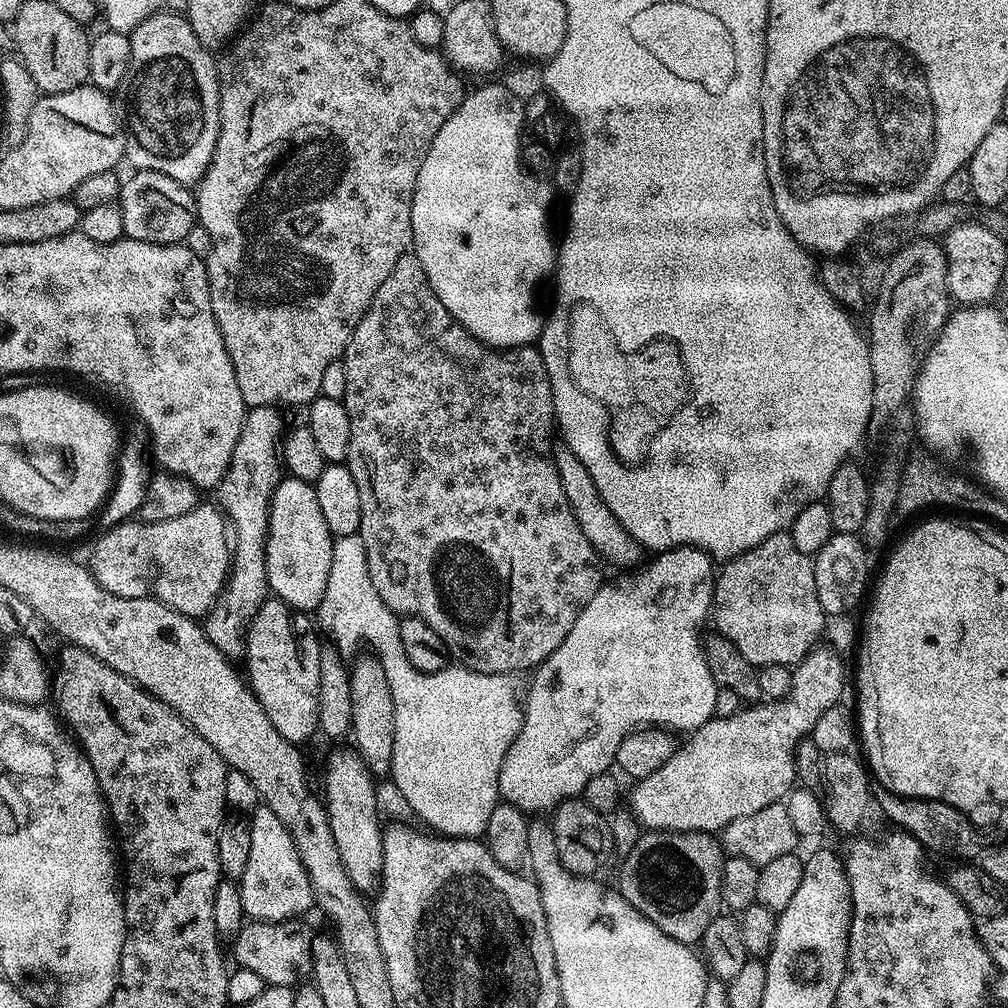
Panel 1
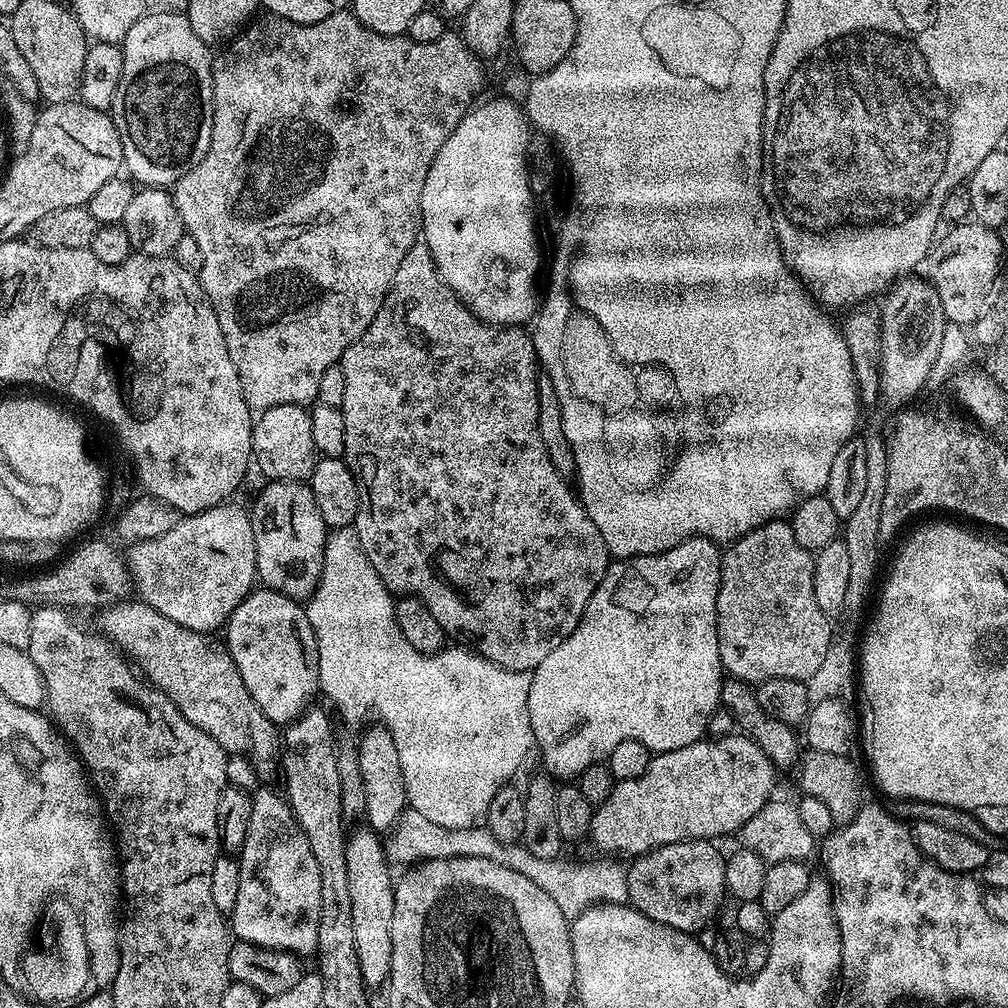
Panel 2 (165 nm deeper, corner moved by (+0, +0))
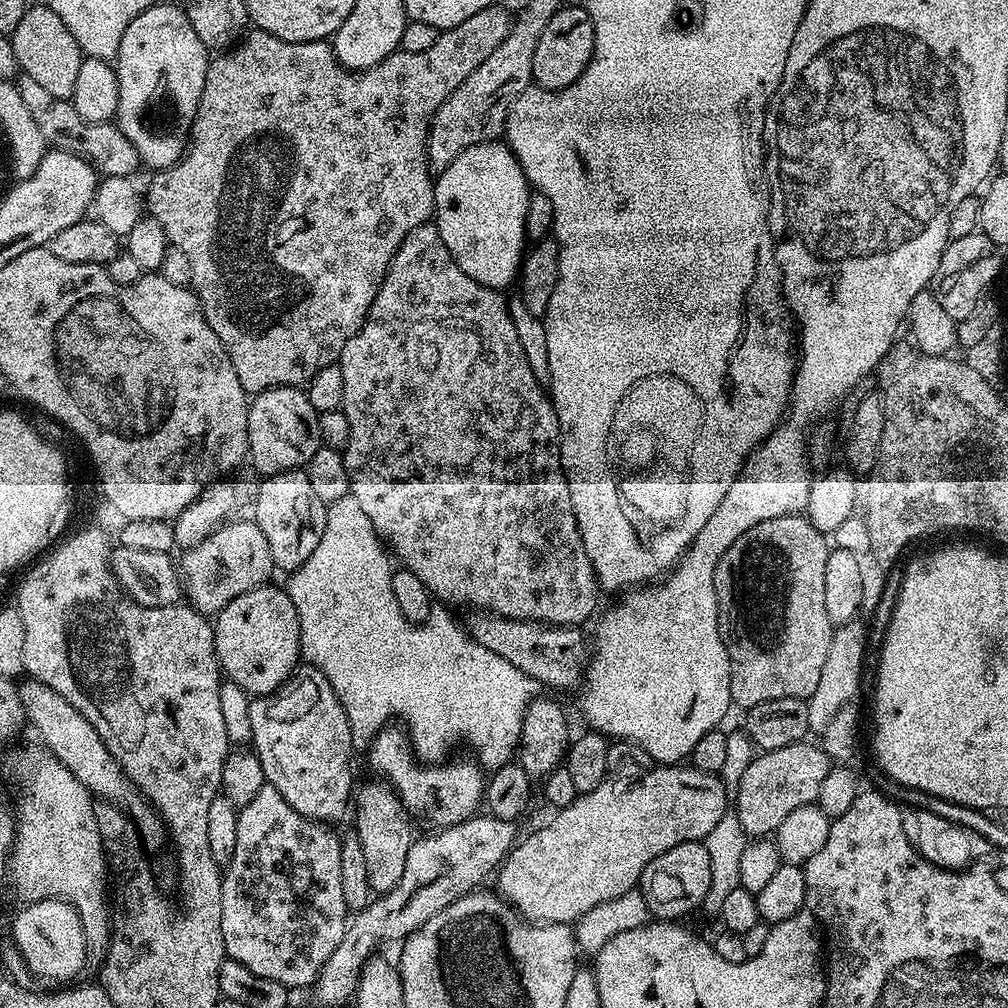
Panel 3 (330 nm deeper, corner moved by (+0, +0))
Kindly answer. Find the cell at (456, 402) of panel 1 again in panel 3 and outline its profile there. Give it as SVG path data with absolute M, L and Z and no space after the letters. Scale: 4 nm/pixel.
M435 223L423 224L414 230L410 230L410 234L406 234L406 238L394 254L388 272L384 276L382 286L370 306L367 320L358 330L358 334L354 334L354 338L350 338L350 342L346 342L338 361L342 370L342 386L344 387L342 390L342 398L344 399L342 410L346 414L346 422L350 422L350 442L342 449L344 465L348 471L350 495L358 498L362 510L374 526L376 535L390 549L391 555L398 561L399 567L410 570L410 574L415 574L422 581L422 586L426 586L426 590L430 590L433 597L441 605L453 606L452 604L457 604L460 608L476 608L472 610L483 610L488 614L504 616L507 620L531 620L534 624L584 626L588 619L590 619L589 621L593 619L592 611L596 608L596 599L602 596L602 589L596 581L596 571L590 562L590 554L586 554L586 546L582 542L582 534L578 530L578 522L574 518L574 506L570 502L570 486L567 478L564 477L564 468L560 464L560 423L556 417L556 407L552 405L549 393L545 390L541 381L534 378L534 370L530 370L530 362L526 362L526 354L522 350L522 345L518 342L518 330L514 330L514 322L508 314L508 304L500 296L503 295L497 289L483 288L464 273L462 266L458 266L458 262L450 254L450 250L446 250L446 246L440 237L440 231L436 228Z

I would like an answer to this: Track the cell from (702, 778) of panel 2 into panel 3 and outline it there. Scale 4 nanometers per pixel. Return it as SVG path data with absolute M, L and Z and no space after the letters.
M653 766L636 775L640 776L633 780L613 775L605 778L598 790L577 795L576 801L559 809L545 828L530 833L525 840L523 837L508 853L498 869L498 892L525 920L571 925L586 910L594 910L594 906L633 891L646 866L658 854L666 854L666 850L687 840L703 841L729 811L730 792L719 775L691 766Z

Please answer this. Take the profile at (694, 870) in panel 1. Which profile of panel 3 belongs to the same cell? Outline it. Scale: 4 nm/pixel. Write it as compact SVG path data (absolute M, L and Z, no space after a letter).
M687 840L684 844L658 854L654 862L646 866L640 875L638 891L644 896L649 913L660 922L676 922L680 916L688 916L703 905L710 890L710 854L699 840Z

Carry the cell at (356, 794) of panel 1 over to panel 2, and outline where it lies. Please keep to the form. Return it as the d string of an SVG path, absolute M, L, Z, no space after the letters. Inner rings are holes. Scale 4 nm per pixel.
M363 830L347 839L346 870L350 877L350 919L354 921L354 950L358 950L358 966L369 989L387 985L392 974L390 926L394 922L396 884L393 869L381 837ZM381 840L381 842L380 842ZM389 868L389 869L388 869Z

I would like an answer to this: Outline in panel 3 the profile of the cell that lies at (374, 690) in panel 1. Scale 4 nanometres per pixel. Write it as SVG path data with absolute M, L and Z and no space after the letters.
M387 782L380 784L364 784L355 789L354 812L356 808L356 825L354 831L362 842L362 851L366 857L366 870L370 874L370 886L373 893L383 894L394 890L402 878L402 870L406 867L406 854L410 854L410 846L414 839L412 833L413 817L400 800L396 789Z

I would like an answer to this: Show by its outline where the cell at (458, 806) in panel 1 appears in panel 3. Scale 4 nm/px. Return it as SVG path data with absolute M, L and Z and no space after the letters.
M352 495L346 498L338 498L338 502L327 505L326 511L328 517L326 518L326 530L322 530L322 542L318 542L318 547L314 549L314 554L310 554L310 558L306 558L306 562L302 562L302 566L287 577L286 591L289 598L294 602L294 610L298 610L301 657L311 667L318 668L320 673L330 682L334 694L338 694L338 702L342 702L342 710L346 710L346 718L350 722L353 749L367 749L371 745L372 740L379 734L381 728L391 721L388 720L391 716L401 716L405 720L403 723L406 725L407 731L410 733L410 743L414 749L417 761L443 761L449 755L447 752L459 740L469 740L472 743L473 750L476 751L474 753L475 759L485 769L495 770L509 763L518 752L520 731L524 725L526 710L532 705L533 699L537 695L538 685L536 681L520 670L518 666L511 664L506 658L494 654L494 650L486 650L486 646L482 646L472 639L461 625L460 628L456 625L456 620L448 613L451 611L447 607L433 607L430 618L425 624L406 622L406 618L402 618L402 610L398 610L398 601L394 599L394 586L390 586L390 578L394 571L393 561L390 559L389 553L386 551L380 537L376 535L370 518L362 510L358 498L354 498Z

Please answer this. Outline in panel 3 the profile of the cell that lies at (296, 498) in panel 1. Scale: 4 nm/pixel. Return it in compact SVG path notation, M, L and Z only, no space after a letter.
M293 470L278 476L270 476L259 481L260 489L256 492L256 516L254 523L260 527L270 546L272 563L284 574L291 574L314 554L318 542L322 542L322 530L326 530L328 517L326 506L314 494L307 475Z

